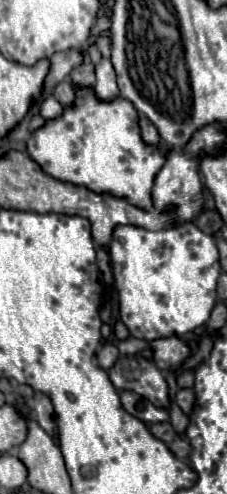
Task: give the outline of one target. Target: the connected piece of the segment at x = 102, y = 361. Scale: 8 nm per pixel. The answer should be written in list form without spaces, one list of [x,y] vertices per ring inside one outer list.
[[[105,344],[105,346],[101,346],[99,352],[97,352],[97,362],[99,362],[99,366],[101,366],[103,370],[109,370],[109,368],[115,364],[117,356],[119,356],[119,350],[117,350],[113,344]]]

